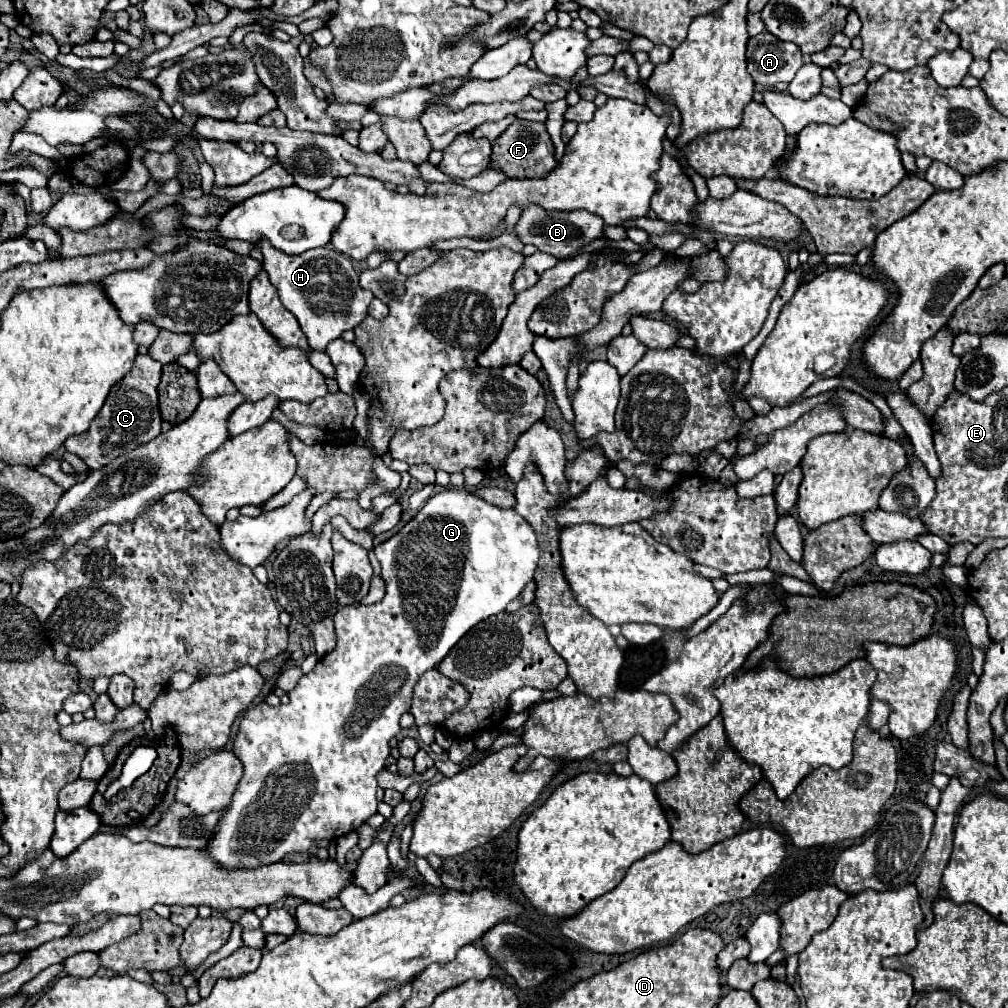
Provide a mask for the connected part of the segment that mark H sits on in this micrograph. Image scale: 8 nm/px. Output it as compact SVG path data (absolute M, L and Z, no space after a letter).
M261 241L259 249L265 257L263 269L277 287L281 303L297 317L315 351L323 351L333 339L339 339L341 333L355 329L365 319L373 295L359 287L359 275L343 253L331 247L317 247L301 255L287 255L267 245L267 241Z

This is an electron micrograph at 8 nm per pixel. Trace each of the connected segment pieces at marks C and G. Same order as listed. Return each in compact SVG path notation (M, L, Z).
M137 355L131 371L111 387L111 393L105 399L103 409L91 423L91 429L83 435L69 437L65 449L81 457L91 471L105 467L115 457L129 453L131 449L155 439L161 433L161 413L157 405L157 385L161 381L159 361L149 355Z
M445 489L435 493L425 507L397 533L393 535L389 541L381 543L379 547L375 547L375 555L381 563L381 577L385 579L387 585L387 593L379 603L373 605L351 605L351 607L343 607L341 611L335 613L333 621L335 621L335 631L337 631L337 647L327 653L325 657L321 657L315 665L315 669L307 675L303 675L299 679L299 683L289 691L289 703L287 705L277 705L271 707L267 703L259 703L257 707L249 709L245 713L245 717L241 719L239 725L239 733L235 737L235 755L241 759L245 775L233 795L233 801L227 809L223 809L223 817L217 825L215 837L211 837L209 841L209 849L207 853L211 853L211 857L221 863L227 869L255 869L255 865L269 865L275 861L281 861L289 851L297 851L297 853L311 853L309 849L315 847L317 839L337 839L341 835L347 835L349 831L355 831L359 825L363 825L373 813L377 813L377 799L375 799L375 791L377 791L377 773L385 767L385 759L389 757L389 739L395 737L401 727L399 727L399 719L403 713L409 711L411 707L411 695L413 695L413 685L417 683L417 679L429 671L435 669L443 657L451 651L451 647L471 629L475 627L479 621L505 611L507 603L511 603L521 591L523 587L533 579L533 573L537 569L539 563L539 543L537 543L537 535L533 531L533 527L515 511L515 509L501 509L495 507L491 503L487 503L485 499L477 497L473 491L469 489Z

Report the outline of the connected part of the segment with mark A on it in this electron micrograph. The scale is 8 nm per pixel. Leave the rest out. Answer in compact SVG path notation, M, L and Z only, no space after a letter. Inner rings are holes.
M767 31L749 39L747 71L759 85L771 87L781 81L789 83L803 63L803 55L795 43L779 41Z

